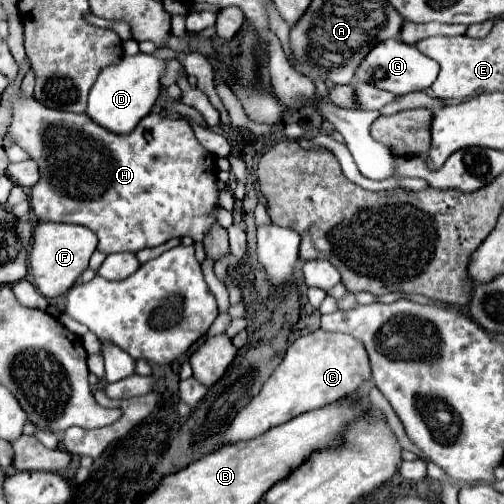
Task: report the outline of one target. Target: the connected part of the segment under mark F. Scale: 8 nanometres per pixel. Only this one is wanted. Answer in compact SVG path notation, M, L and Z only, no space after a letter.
M38 223L34 229L30 269L40 293L44 297L58 297L66 293L88 269L88 259L96 251L96 243L98 239L88 227L64 223Z

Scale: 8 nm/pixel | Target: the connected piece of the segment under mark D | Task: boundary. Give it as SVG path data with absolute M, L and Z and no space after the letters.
M138 53L134 57L124 57L118 65L102 69L94 87L88 95L86 115L100 127L116 133L128 135L146 117L160 93L160 77L164 73L164 61L146 53Z

